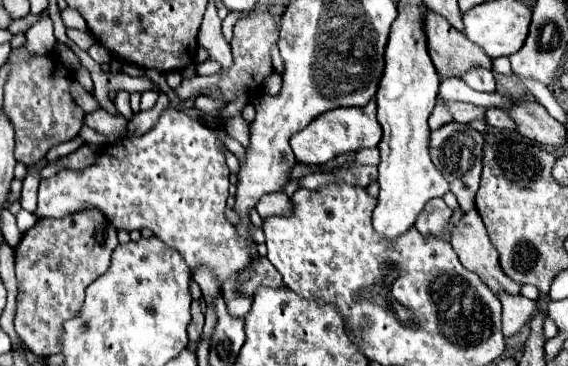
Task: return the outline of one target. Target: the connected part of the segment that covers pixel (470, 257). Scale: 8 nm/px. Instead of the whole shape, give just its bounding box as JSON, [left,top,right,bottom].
[450,209,522,297]

